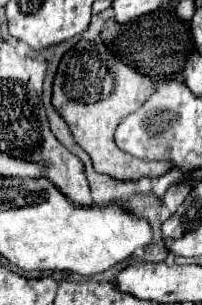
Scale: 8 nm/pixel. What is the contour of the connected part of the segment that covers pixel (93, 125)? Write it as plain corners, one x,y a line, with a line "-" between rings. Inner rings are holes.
80,41
78,45
74,45
60,61
56,79
54,79
54,97
52,97
52,105
56,107
58,113
64,115
64,121
68,123
76,143
90,155
94,169
98,173
110,175
114,179
140,179
140,177
162,177
172,169
170,161
142,161
142,159
134,159
132,155
124,155
124,151
116,151
116,143
114,143
114,131
120,125
120,121
134,113
138,107
144,105
144,101
152,95
154,91
154,81
142,73
138,73
134,67
122,63
118,57
114,57
102,41

